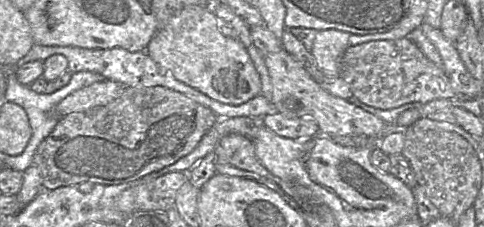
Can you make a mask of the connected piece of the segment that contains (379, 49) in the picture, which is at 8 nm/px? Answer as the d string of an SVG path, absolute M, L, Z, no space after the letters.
M409 38L349 46L341 57L340 76L349 85L353 97L381 110L408 104L426 104L438 99L467 100L452 88L443 69L428 60Z

